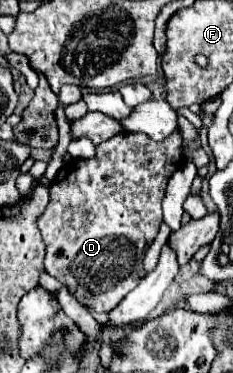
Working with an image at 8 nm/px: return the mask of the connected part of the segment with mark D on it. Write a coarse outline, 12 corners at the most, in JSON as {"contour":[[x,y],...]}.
{"contour":[[181,131],[71,159],[45,271],[109,313],[143,279]]}

